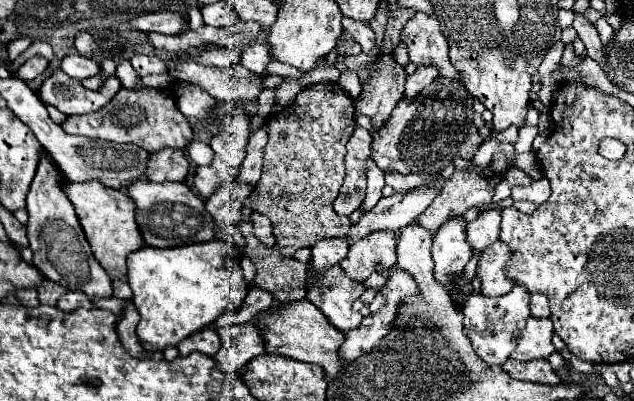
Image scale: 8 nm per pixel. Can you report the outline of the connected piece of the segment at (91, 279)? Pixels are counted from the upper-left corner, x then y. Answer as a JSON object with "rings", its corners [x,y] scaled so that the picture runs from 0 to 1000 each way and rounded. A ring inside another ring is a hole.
{"rings":[[[68,394],[68,404],[62,409],[49,474],[43,484],[43,529],[46,529],[43,594],[55,633],[52,643],[55,663],[77,698],[103,713],[106,723],[128,723],[140,743],[172,743],[175,693],[156,663],[156,653],[150,653],[144,613],[118,539],[118,524],[99,479],[99,434],[74,394]]]}

